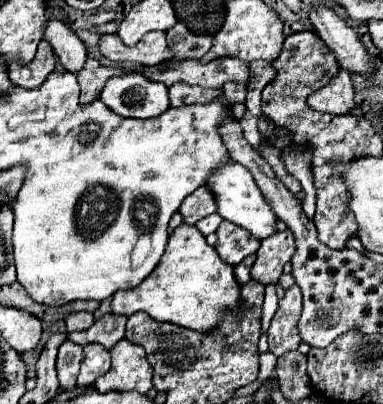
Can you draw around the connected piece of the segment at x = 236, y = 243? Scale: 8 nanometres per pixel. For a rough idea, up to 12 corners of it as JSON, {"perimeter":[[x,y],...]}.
{"perimeter":[[222,221],[214,247],[230,265],[256,253],[260,241],[240,229]]}

